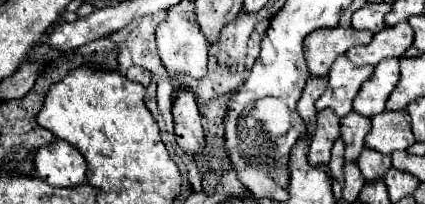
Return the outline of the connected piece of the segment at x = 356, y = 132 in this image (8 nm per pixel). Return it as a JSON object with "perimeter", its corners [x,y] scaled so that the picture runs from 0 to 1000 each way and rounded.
{"perimeter":[[[828,544],[805,593],[805,681],[814,701],[814,789],[838,789],[847,740],[856,730],[856,672],[866,662],[875,603],[866,574]]]}

